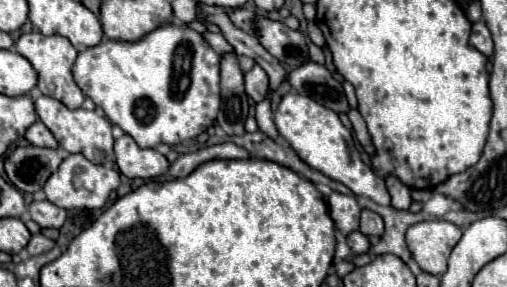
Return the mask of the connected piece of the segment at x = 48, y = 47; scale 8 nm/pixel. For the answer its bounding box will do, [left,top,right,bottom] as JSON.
[16,31,84,109]

